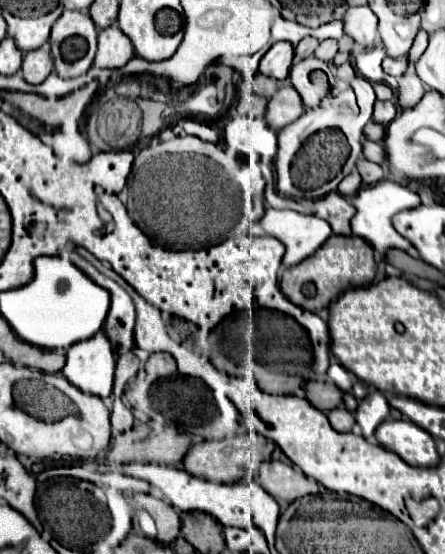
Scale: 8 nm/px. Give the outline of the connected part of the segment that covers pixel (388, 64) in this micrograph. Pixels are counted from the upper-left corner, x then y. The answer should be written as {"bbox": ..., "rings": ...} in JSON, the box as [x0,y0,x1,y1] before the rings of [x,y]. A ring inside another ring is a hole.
{"bbox":[382,56,408,76],"rings":[[[388,56],[388,58],[384,58],[382,68],[392,76],[402,76],[408,68],[408,56],[404,56],[404,58],[390,58]]]}

